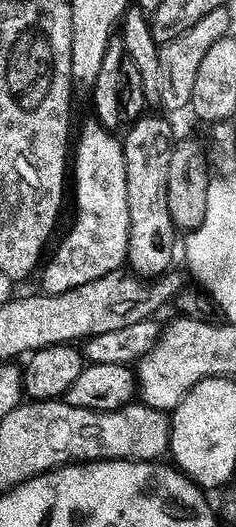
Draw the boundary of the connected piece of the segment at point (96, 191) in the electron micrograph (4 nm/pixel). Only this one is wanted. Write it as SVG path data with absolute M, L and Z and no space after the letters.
M97 120L87 123L81 138L77 140L73 154L73 196L75 192L75 225L67 232L67 237L59 244L55 257L46 261L43 272L42 291L48 296L55 296L61 290L57 281L64 276L67 288L80 288L97 278L105 278L105 274L120 271L127 264L129 250L129 182L127 181L127 163L123 153L123 140L115 138L115 134L104 128Z

